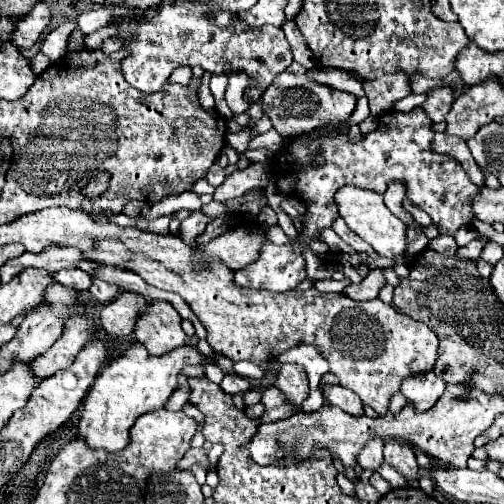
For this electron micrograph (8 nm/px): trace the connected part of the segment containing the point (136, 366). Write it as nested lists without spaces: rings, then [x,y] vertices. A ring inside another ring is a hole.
[[[132,341],[116,359],[112,359],[96,377],[92,389],[84,399],[84,411],[78,421],[78,435],[86,439],[92,449],[122,451],[130,443],[130,427],[148,411],[162,409],[168,397],[178,389],[178,375],[186,365],[208,363],[212,357],[202,355],[194,345],[176,347],[160,357],[146,351],[146,345]]]

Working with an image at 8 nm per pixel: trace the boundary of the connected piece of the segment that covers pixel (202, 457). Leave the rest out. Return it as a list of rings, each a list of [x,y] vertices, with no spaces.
[[[188,449],[186,455],[178,461],[178,469],[190,469],[194,463],[206,463],[206,449]]]

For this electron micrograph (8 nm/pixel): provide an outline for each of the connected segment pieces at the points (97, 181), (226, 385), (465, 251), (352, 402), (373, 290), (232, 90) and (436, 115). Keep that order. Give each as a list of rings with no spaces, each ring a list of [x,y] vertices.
[[[96,173],[94,179],[86,185],[84,195],[88,195],[90,199],[98,199],[98,197],[106,191],[106,187],[108,187],[108,179],[110,179],[108,173]]]
[[[230,373],[230,375],[226,375],[226,377],[222,379],[220,387],[222,387],[226,393],[236,395],[236,393],[248,391],[248,389],[250,389],[250,383],[248,383],[248,379],[244,379],[244,377],[236,375],[236,373]]]
[[[475,238],[466,246],[460,247],[456,252],[456,255],[460,258],[478,260],[480,258],[480,254],[482,252],[482,249],[484,248],[484,245],[484,242],[482,242],[478,238]]]
[[[326,385],[322,393],[324,393],[324,397],[326,397],[326,401],[328,401],[330,405],[340,407],[340,409],[342,409],[344,413],[348,413],[348,415],[358,417],[358,415],[364,413],[364,411],[362,411],[362,401],[360,401],[360,397],[354,395],[354,391],[342,387],[342,385]]]
[[[374,269],[372,273],[368,273],[360,283],[352,283],[348,287],[344,287],[344,295],[354,299],[354,301],[370,301],[374,297],[378,297],[380,287],[386,285],[386,279],[382,275],[382,269]]]
[[[232,73],[232,75],[228,75],[226,103],[228,103],[228,107],[230,107],[230,111],[234,115],[240,115],[240,113],[248,111],[248,107],[252,105],[252,103],[248,103],[244,99],[244,93],[246,93],[246,89],[250,85],[252,85],[252,81],[250,81],[250,77],[246,73]]]
[[[434,87],[432,91],[428,91],[422,109],[424,113],[428,113],[432,123],[440,123],[452,103],[454,103],[454,91],[450,87]]]

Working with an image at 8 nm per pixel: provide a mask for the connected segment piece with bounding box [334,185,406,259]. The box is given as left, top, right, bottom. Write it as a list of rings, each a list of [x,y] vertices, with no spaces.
[[[344,185],[334,193],[334,203],[338,207],[338,215],[346,221],[346,225],[360,235],[366,243],[372,245],[372,249],[380,257],[398,257],[404,255],[406,249],[406,223],[402,223],[396,215],[388,211],[388,207],[382,201],[382,195],[370,189],[362,189],[356,185]]]

